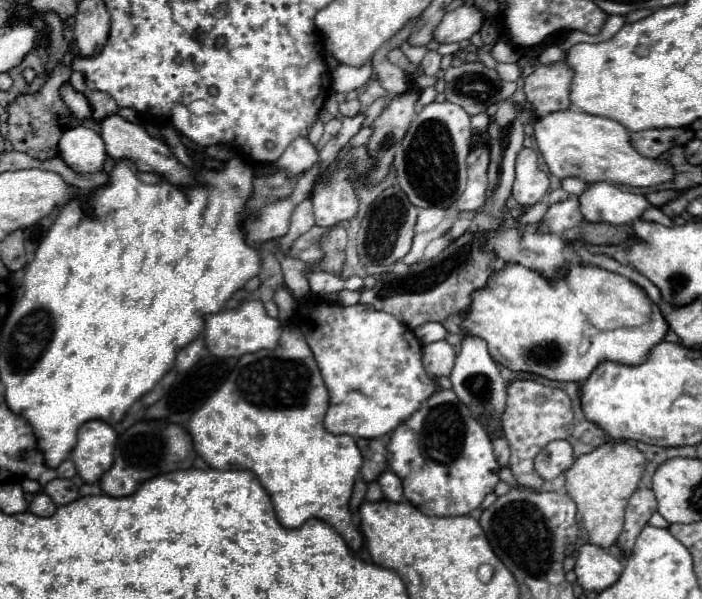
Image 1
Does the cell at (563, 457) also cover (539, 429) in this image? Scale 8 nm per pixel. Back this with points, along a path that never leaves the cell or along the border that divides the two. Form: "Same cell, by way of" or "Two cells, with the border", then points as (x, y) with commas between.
Two cells, with the border (544, 480), (537, 473), (537, 470), (534, 466), (534, 462), (537, 458), (537, 455), (549, 443), (552, 443), (553, 441), (559, 439), (571, 439)

